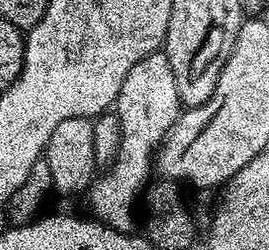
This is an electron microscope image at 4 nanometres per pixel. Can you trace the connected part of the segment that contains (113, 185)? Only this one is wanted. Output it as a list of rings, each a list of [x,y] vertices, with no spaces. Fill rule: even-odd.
[[[166,52],[151,53],[125,75],[125,83],[121,83],[113,109],[120,121],[120,149],[115,161],[106,166],[90,186],[91,209],[95,212],[92,214],[110,229],[131,233],[135,225],[135,200],[139,192],[141,197],[148,188],[157,150],[166,141],[181,112],[177,82],[173,80],[173,67],[169,67]]]

